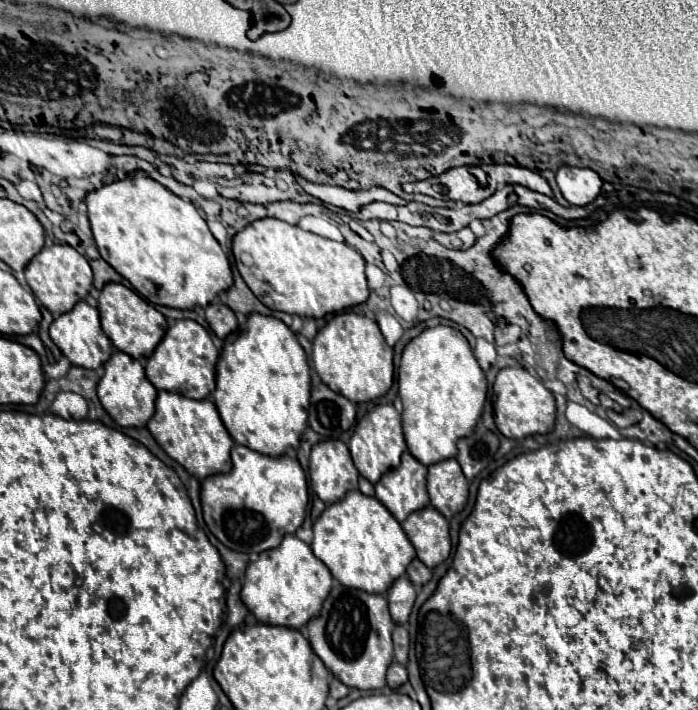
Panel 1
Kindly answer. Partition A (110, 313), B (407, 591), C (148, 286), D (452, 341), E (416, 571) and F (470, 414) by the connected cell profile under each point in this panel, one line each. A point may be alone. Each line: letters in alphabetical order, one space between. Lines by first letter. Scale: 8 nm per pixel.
A
B
C
D F
E

